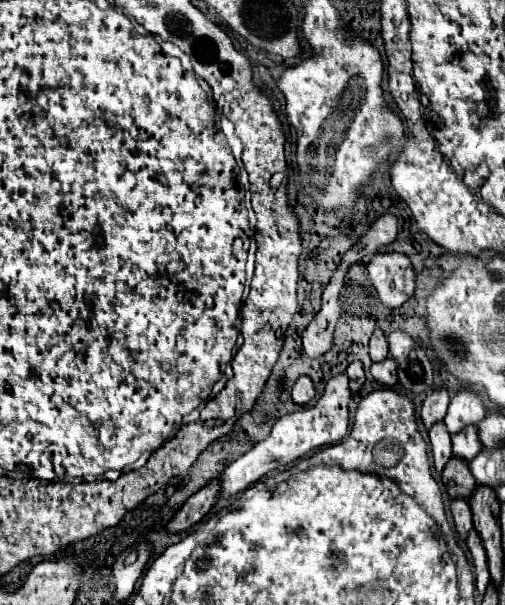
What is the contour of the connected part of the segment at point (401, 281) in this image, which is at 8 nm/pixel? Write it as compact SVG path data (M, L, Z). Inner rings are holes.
M377 254L367 264L367 272L385 308L399 308L415 292L415 272L403 254Z

